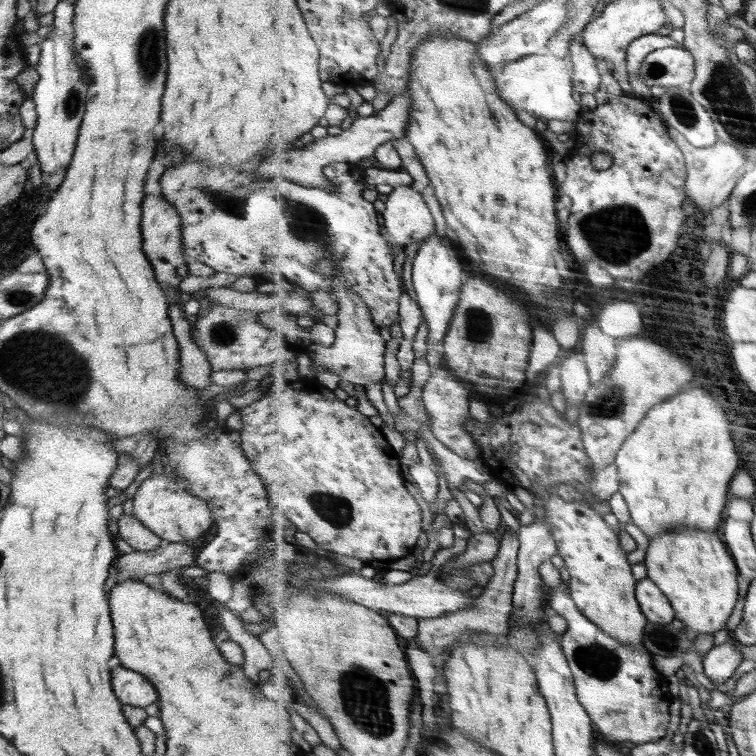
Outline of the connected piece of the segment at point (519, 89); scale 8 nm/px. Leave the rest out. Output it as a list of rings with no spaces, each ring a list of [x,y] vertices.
[[[543,51],[508,63],[502,73],[496,72],[495,81],[500,96],[516,112],[526,110],[534,117],[544,116],[547,120],[577,122],[584,108],[574,98],[574,73],[575,62],[571,54],[562,58],[551,51]]]

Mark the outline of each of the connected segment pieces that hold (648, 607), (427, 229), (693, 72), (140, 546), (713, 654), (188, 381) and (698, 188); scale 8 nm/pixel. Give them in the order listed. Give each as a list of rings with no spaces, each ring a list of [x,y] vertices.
[[[650,577],[639,582],[637,598],[651,623],[668,623],[677,620],[671,598]]]
[[[412,185],[397,186],[394,192],[388,195],[386,204],[387,208],[382,214],[383,225],[385,235],[392,244],[405,247],[414,242],[422,243],[436,232],[436,220],[424,194]]]
[[[669,46],[652,53],[642,65],[639,74],[652,86],[674,87],[692,82],[697,75],[695,55],[684,47]]]
[[[123,514],[117,522],[122,540],[138,552],[150,552],[162,544],[162,539],[148,530],[134,515]]]
[[[726,643],[714,646],[705,655],[705,671],[712,680],[726,681],[736,674],[736,670],[742,666],[745,654],[740,646],[734,643]]]
[[[177,303],[169,305],[169,319],[173,336],[176,338],[180,352],[180,369],[178,374],[184,386],[190,386],[192,390],[202,391],[206,386],[212,386],[211,365],[206,354],[192,339],[192,326],[186,319],[186,312],[177,306]]]
[[[682,139],[681,149],[687,155],[689,177],[687,178],[687,193],[690,209],[694,206],[712,212],[720,208],[726,200],[731,198],[732,193],[739,185],[740,179],[750,171],[752,162],[740,152],[740,149],[719,141],[716,146],[698,148],[687,139]]]

